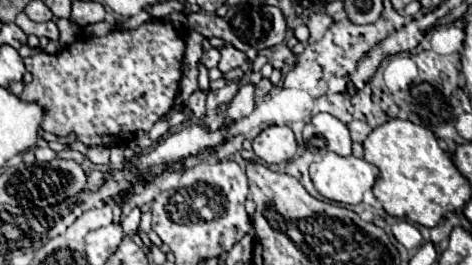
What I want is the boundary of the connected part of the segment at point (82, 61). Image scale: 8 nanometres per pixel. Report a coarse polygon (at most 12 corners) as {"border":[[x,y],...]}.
{"border":[[173,23],[81,37],[23,63],[21,97],[87,147],[123,145],[171,111]]}

